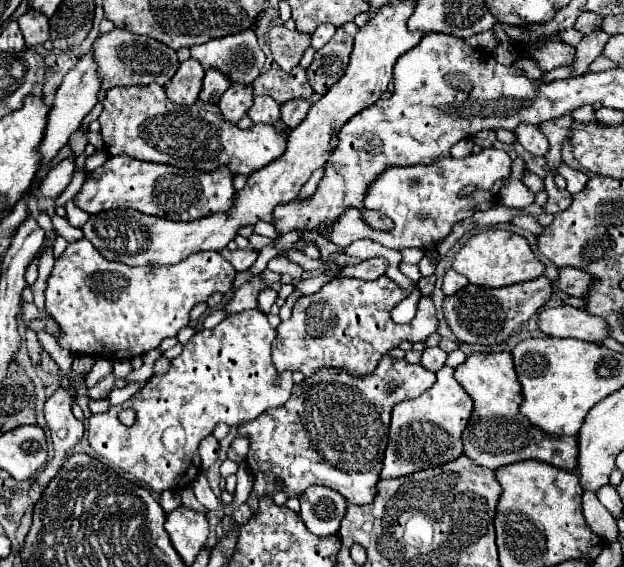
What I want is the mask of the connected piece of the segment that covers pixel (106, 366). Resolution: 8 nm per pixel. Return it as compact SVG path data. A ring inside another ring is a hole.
M98 358L96 364L92 366L92 370L88 372L88 378L86 378L86 386L92 388L100 378L104 378L108 372L112 372L112 362L108 358Z

